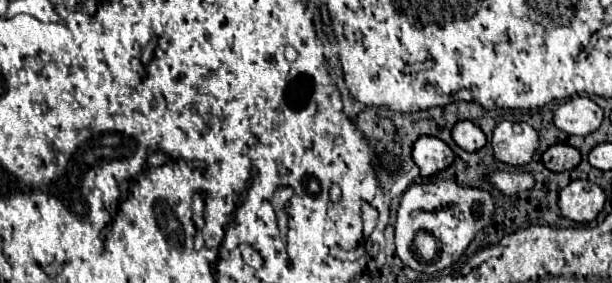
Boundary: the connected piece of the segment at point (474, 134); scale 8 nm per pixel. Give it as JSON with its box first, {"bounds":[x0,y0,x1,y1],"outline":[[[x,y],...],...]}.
{"bounds":[453,120,485,152],"outline":[[[463,120],[463,122],[457,122],[453,126],[453,140],[467,152],[475,152],[479,148],[485,146],[485,134],[483,130],[471,122],[471,120]]]}

